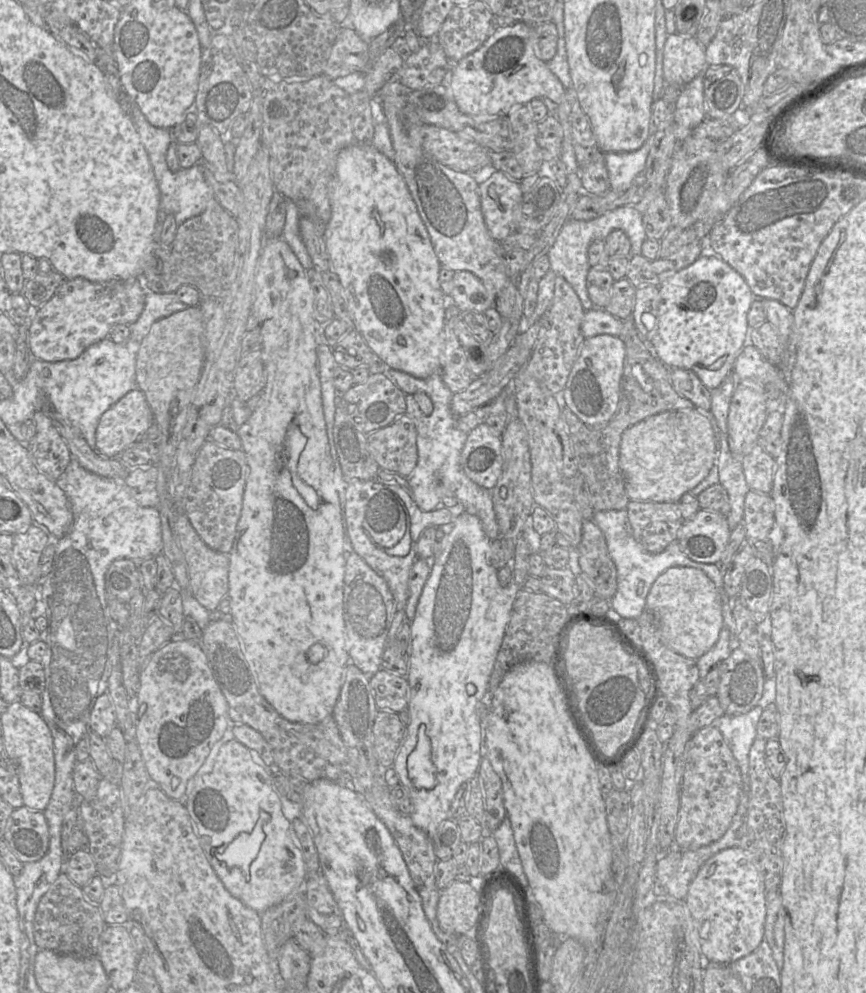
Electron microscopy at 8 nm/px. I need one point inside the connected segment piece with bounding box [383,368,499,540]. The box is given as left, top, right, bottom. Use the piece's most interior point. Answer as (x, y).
(438, 470)

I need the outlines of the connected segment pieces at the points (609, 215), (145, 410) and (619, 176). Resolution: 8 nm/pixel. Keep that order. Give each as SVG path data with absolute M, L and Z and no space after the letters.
M631 205L617 207L588 221L569 218L547 253L550 270L557 276L562 276L573 287L585 311L595 308L587 291L587 275L591 267L588 259L588 248L593 241L605 240L613 230L617 229L622 230L629 237L631 254L642 254L642 244L647 238L643 225L643 214Z
M136 388L102 414L96 429L95 449L101 456L109 459L117 458L126 448L140 440L141 435L154 421L154 415L145 394Z
M652 114L649 136L638 150L604 153L611 190L614 192L624 192L628 190L633 184L633 181L643 173L657 131Z

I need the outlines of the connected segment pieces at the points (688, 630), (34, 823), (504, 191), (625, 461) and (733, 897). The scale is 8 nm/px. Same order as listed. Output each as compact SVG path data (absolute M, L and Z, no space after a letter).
M670 567L658 576L646 598L646 610L654 616L665 645L688 659L697 660L707 653L717 642L724 626L718 589L703 571L692 567Z
M24 805L14 809L3 839L23 864L42 859L50 842L44 811L31 810Z
M496 170L478 184L481 211L493 239L500 242L517 228L517 211L523 192L520 181Z
M697 408L663 412L629 427L622 435L619 466L631 501L676 503L709 474L716 461L716 438L709 419Z
M731 847L713 855L691 881L685 898L705 963L730 964L753 952L764 939L765 885L749 852Z

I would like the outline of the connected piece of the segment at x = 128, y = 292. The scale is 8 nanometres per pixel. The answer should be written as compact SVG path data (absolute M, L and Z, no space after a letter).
M142 276L106 283L65 279L49 301L32 311L29 346L33 357L48 362L78 358L89 346L109 337L113 326L136 322L144 309L145 297Z

